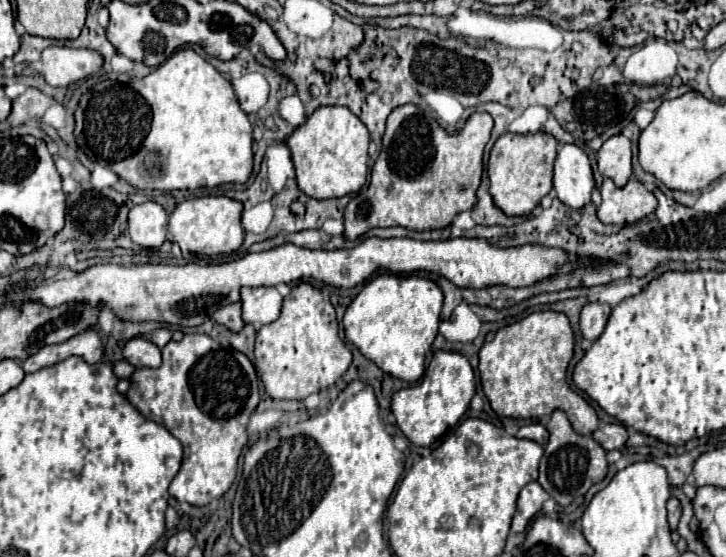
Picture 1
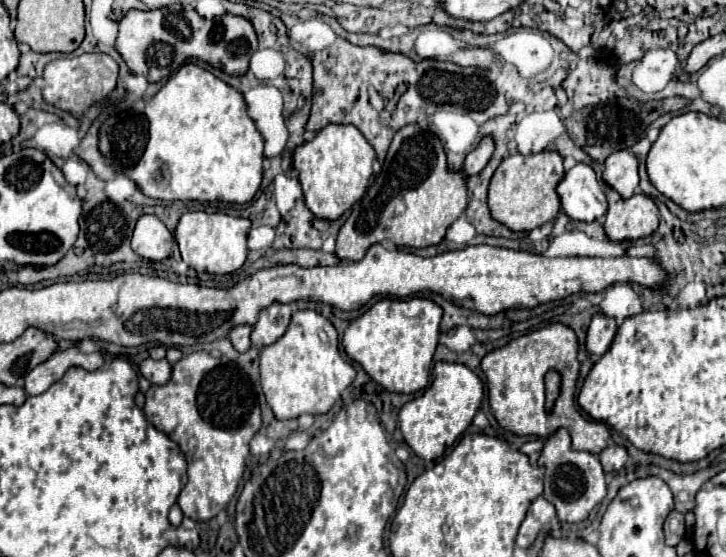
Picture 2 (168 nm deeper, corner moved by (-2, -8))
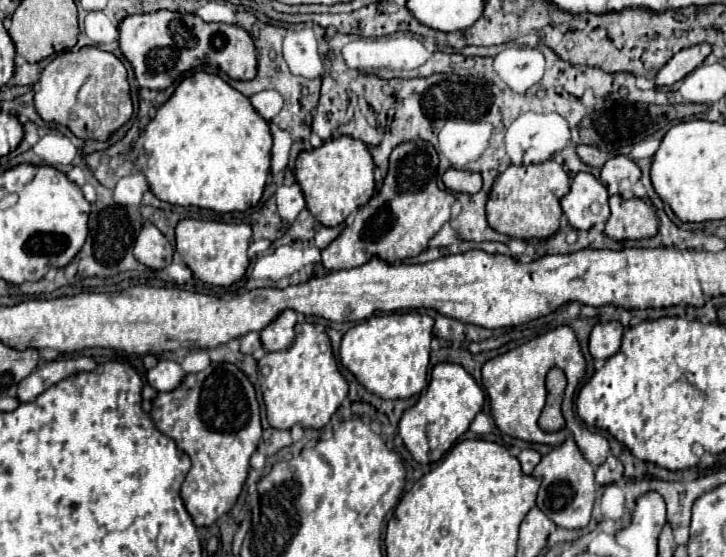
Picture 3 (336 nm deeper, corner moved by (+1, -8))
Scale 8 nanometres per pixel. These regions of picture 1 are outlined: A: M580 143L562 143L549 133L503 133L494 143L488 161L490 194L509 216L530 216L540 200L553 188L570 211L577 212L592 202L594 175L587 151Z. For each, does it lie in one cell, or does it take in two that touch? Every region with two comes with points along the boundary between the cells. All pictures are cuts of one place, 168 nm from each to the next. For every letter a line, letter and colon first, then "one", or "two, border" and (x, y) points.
A: two, border (559, 142), (552, 163), (553, 187)

